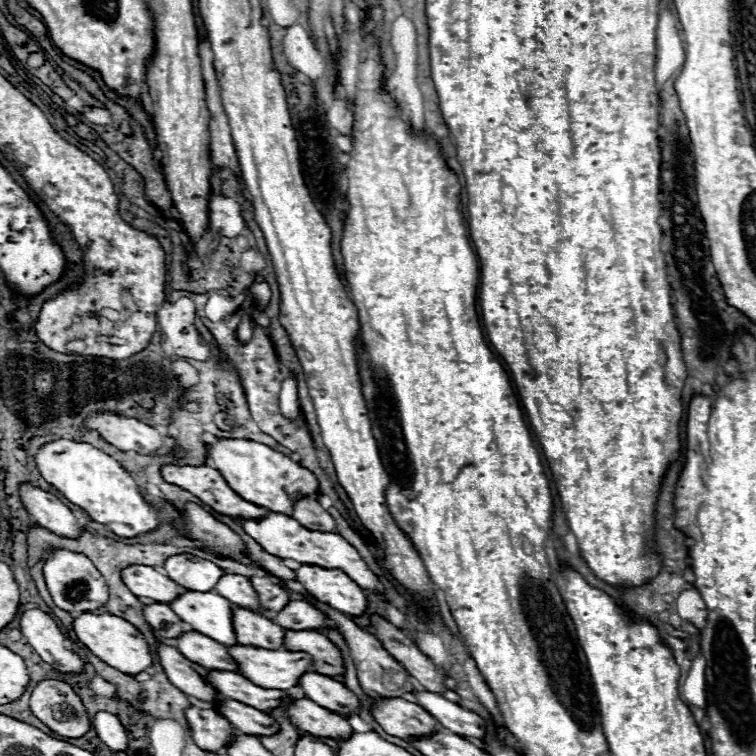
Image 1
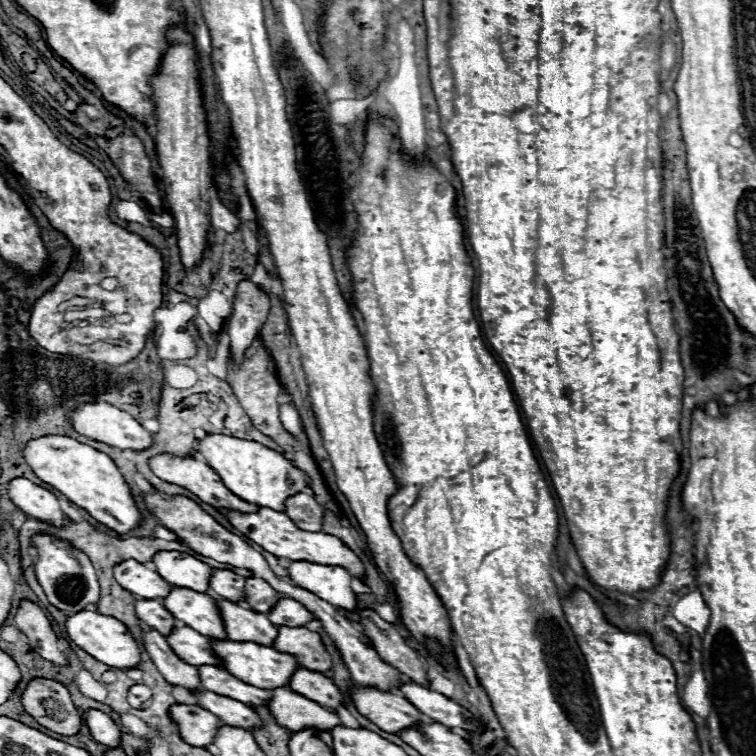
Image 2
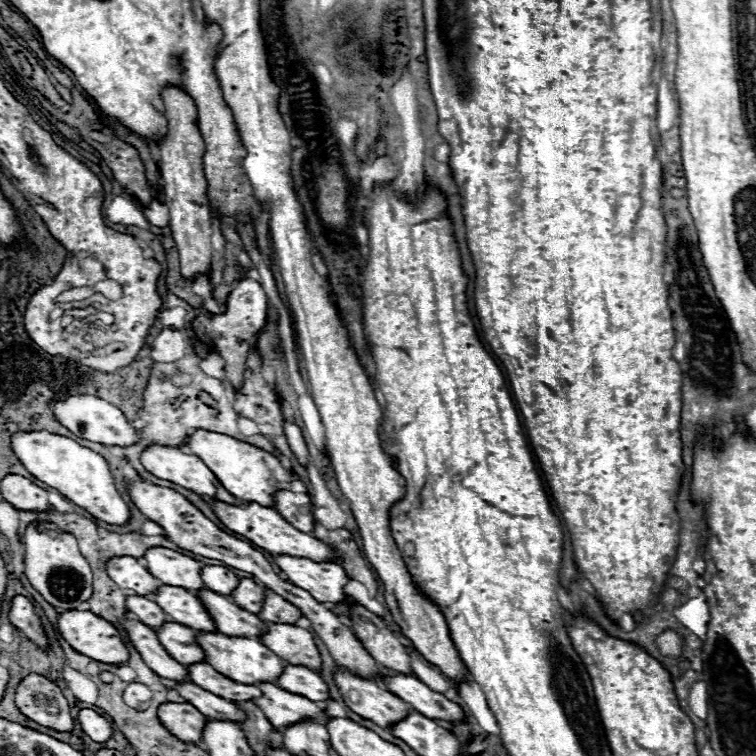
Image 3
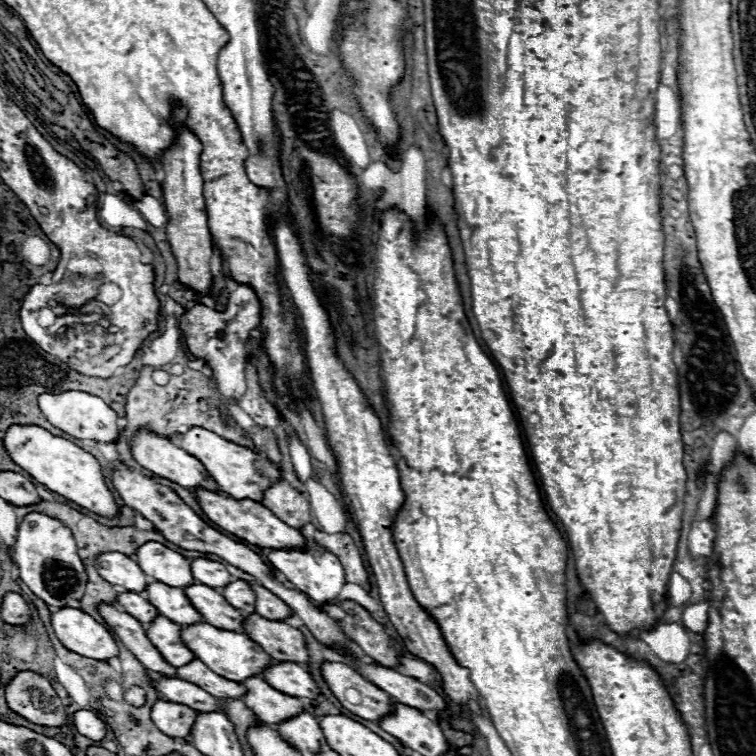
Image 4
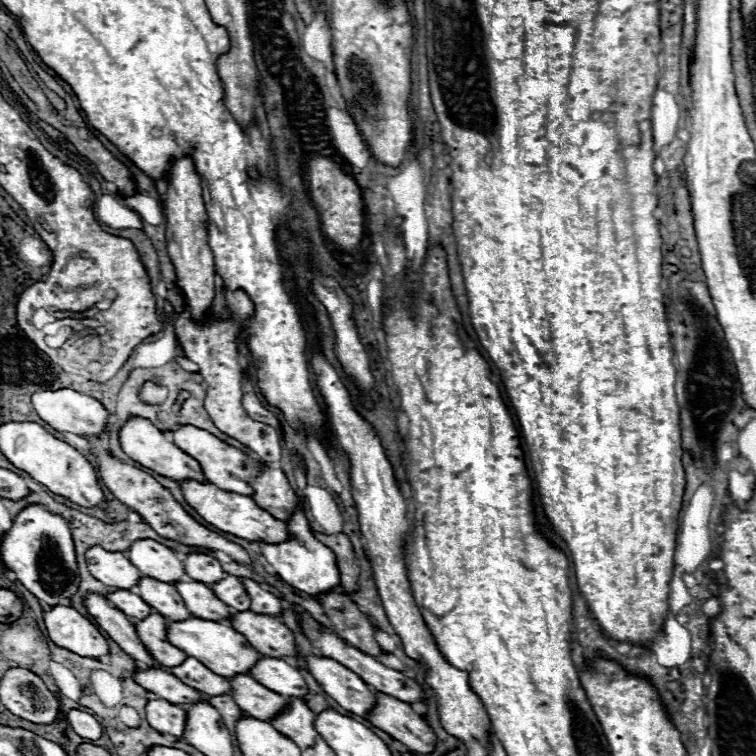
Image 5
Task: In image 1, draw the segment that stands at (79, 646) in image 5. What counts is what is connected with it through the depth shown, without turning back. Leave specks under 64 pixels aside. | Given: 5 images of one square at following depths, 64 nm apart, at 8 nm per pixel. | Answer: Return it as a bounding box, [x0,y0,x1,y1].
[74,612,154,676]

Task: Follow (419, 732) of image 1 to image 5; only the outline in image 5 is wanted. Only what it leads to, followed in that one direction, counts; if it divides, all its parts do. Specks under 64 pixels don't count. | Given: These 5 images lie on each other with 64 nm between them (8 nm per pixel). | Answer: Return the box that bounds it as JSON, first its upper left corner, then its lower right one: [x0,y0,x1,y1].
[308,658,376,716]

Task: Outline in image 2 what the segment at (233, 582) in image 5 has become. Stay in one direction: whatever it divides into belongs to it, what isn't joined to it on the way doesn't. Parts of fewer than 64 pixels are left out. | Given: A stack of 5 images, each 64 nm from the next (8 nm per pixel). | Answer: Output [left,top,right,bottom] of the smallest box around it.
[246,578,282,614]

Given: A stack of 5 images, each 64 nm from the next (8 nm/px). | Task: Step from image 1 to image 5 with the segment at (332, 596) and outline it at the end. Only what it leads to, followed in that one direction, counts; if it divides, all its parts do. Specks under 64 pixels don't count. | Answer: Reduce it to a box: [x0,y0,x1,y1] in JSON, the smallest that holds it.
[260,512,340,598]

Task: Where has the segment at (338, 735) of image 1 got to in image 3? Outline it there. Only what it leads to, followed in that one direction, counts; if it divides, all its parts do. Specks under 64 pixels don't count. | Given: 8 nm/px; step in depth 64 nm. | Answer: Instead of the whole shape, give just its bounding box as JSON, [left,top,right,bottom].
[252,684,330,728]

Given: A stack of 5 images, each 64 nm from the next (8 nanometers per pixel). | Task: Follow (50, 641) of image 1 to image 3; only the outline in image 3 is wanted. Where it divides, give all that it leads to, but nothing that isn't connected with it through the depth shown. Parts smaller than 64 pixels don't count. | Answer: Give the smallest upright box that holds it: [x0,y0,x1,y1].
[10,596,50,650]

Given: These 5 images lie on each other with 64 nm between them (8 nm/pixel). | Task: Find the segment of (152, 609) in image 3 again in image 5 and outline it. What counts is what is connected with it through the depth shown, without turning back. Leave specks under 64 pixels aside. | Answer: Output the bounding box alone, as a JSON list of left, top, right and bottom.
[106,590,152,620]

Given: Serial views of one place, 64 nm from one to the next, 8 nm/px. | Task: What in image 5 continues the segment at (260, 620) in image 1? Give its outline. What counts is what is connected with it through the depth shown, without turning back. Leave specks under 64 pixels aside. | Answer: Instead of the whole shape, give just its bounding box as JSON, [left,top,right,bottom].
[174,582,232,624]

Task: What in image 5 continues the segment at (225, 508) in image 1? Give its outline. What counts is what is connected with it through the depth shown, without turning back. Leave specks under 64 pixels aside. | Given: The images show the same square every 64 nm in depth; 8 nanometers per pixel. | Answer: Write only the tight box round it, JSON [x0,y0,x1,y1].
[120,418,206,484]

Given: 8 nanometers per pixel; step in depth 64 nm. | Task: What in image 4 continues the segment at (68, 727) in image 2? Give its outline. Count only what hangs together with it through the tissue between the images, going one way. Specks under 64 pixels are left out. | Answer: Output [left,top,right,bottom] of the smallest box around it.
[6,672,66,726]

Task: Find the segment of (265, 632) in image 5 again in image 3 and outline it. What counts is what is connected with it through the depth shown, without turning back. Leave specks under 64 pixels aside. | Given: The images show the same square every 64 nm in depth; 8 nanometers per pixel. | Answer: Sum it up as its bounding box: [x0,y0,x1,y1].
[262,624,322,670]

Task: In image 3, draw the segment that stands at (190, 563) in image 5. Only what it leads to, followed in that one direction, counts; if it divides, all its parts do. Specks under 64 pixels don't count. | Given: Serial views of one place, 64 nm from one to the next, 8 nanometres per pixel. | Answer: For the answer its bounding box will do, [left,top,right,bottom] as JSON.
[202,566,240,596]

